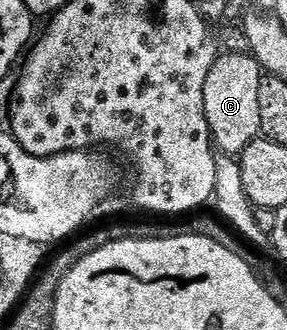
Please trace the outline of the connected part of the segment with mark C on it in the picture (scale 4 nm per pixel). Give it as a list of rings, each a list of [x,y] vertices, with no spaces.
[[[222,53],[217,63],[211,68],[207,76],[207,84],[203,88],[205,97],[205,115],[214,147],[222,155],[239,156],[261,134],[261,117],[259,116],[259,88],[263,81],[263,71],[256,58],[248,53]]]

